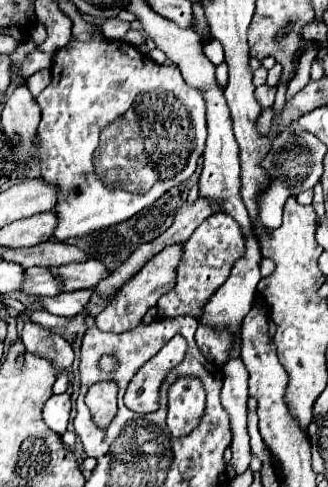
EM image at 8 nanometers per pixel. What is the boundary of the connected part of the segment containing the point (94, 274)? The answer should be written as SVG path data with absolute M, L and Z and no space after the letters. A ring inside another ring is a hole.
M90 259L84 263L70 263L62 267L54 267L52 273L64 279L62 291L78 291L78 289L94 289L102 279L110 275L110 269L102 261Z

